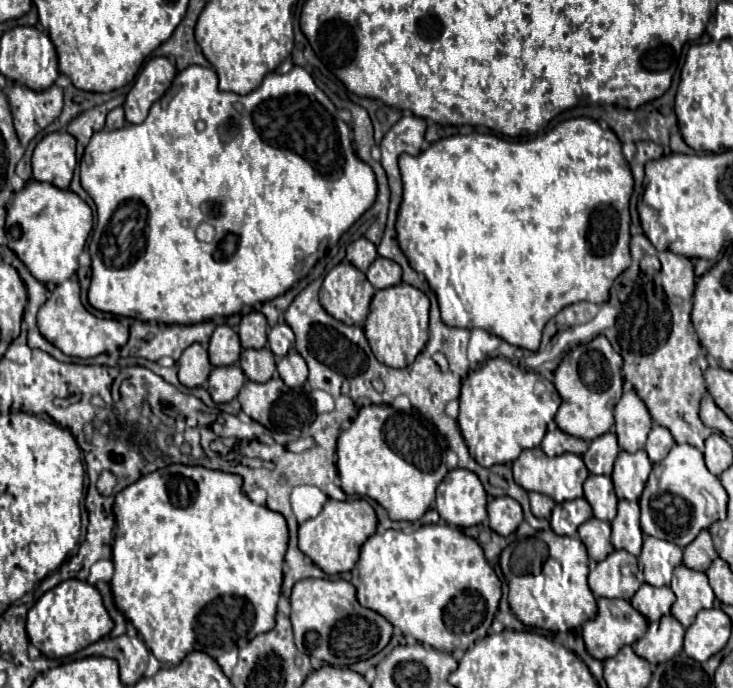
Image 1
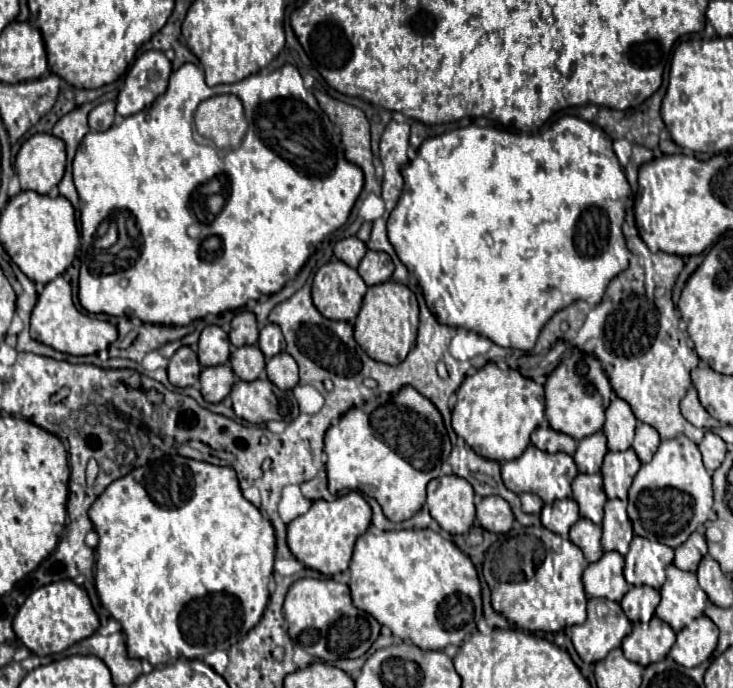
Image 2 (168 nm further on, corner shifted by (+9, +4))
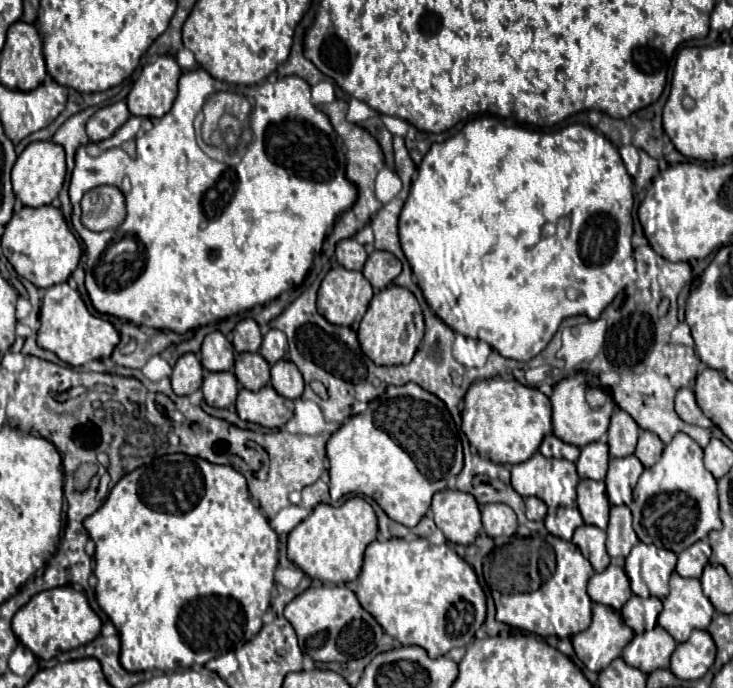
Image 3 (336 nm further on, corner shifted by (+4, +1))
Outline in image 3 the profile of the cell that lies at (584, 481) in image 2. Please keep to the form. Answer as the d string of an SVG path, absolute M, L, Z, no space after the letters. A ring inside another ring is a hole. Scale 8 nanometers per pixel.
M584 479L578 483L576 493L578 493L576 505L578 505L578 511L584 523L606 529L608 511L610 511L610 503L606 497L606 485L602 481Z

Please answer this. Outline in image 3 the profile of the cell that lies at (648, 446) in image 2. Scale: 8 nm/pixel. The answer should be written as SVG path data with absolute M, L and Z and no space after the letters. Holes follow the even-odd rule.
M640 431L640 437L638 437L638 445L636 445L636 453L634 455L642 461L644 467L652 467L660 459L662 449L664 449L664 445L662 445L662 441L654 433Z

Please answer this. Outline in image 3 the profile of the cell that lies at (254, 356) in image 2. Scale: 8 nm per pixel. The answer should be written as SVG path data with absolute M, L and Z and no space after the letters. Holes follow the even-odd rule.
M240 353L236 355L234 375L246 389L262 389L270 381L270 365L260 353Z

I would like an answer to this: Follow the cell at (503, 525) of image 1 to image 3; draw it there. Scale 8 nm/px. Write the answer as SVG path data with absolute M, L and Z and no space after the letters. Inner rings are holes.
M488 503L482 507L482 525L488 537L510 537L516 533L516 513L504 503Z

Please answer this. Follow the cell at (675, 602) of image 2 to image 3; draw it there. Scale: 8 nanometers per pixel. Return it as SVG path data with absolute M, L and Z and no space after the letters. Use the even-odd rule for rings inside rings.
M678 573L670 577L670 595L664 597L664 609L658 615L658 625L664 627L676 643L688 641L694 629L706 631L714 607L710 599L702 593L698 579L684 579Z

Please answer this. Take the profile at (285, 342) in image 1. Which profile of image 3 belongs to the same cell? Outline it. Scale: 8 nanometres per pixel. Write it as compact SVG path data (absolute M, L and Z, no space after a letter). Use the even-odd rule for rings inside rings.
M270 329L266 335L264 335L264 341L262 341L262 347L260 347L260 355L270 363L274 365L276 361L280 361L286 353L286 335L278 329Z

